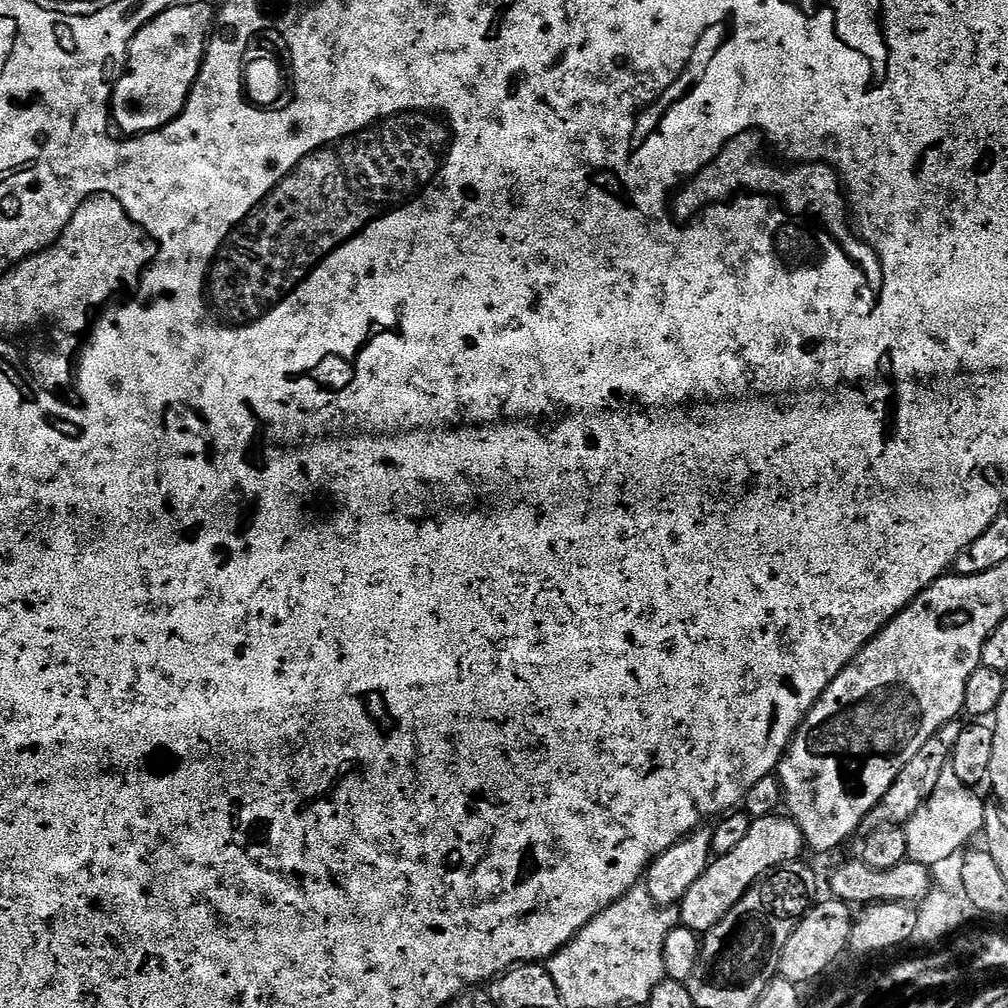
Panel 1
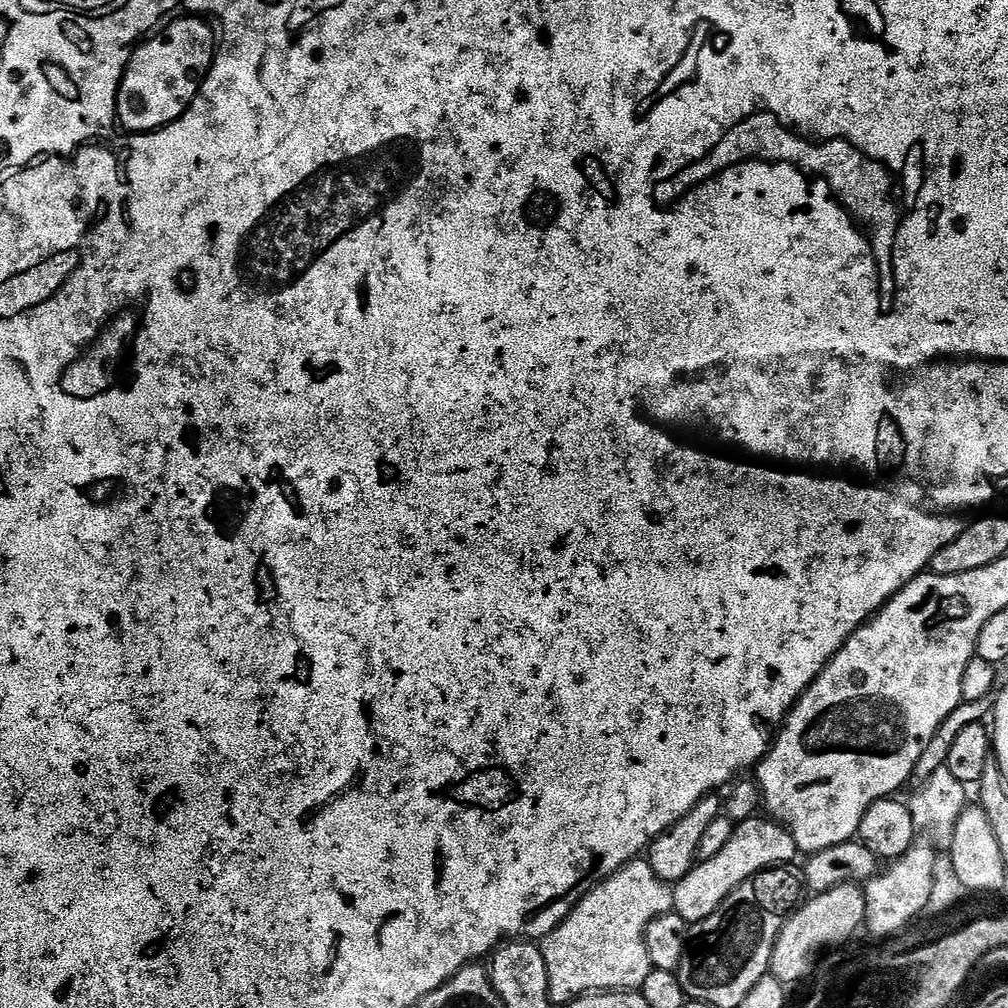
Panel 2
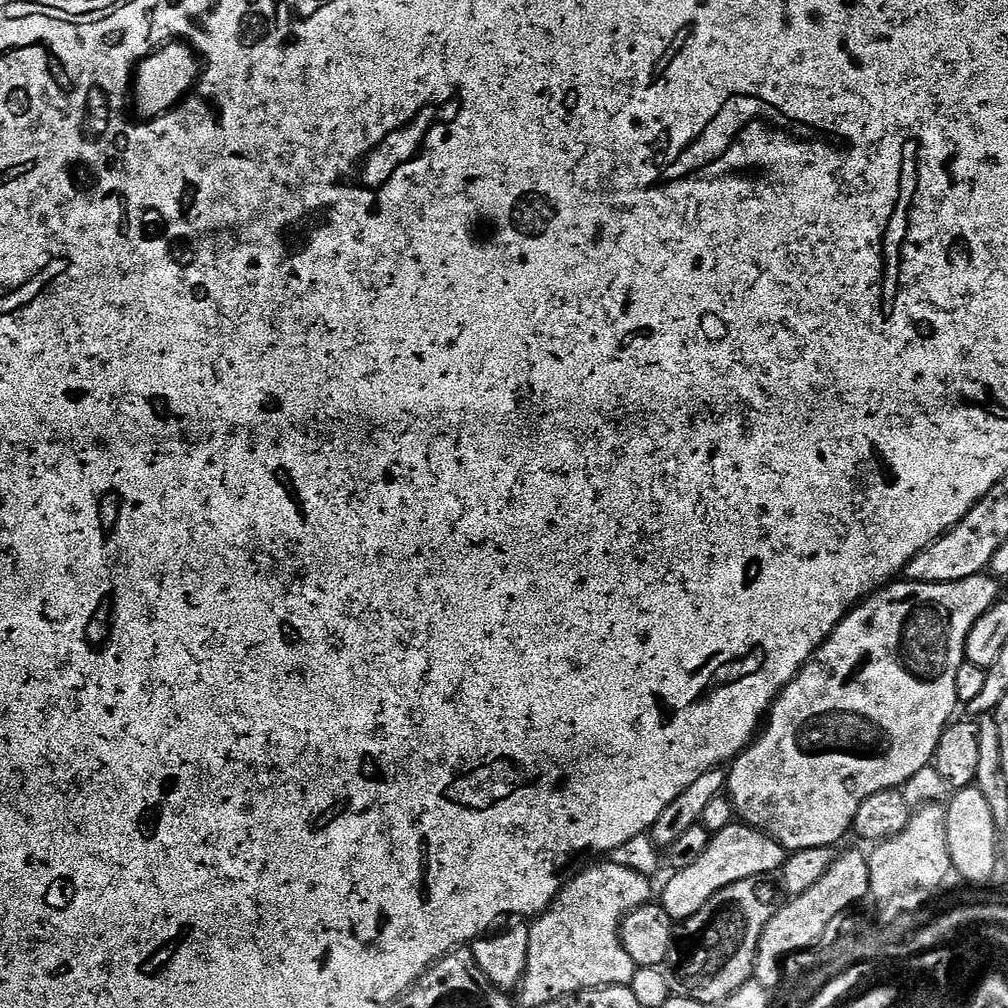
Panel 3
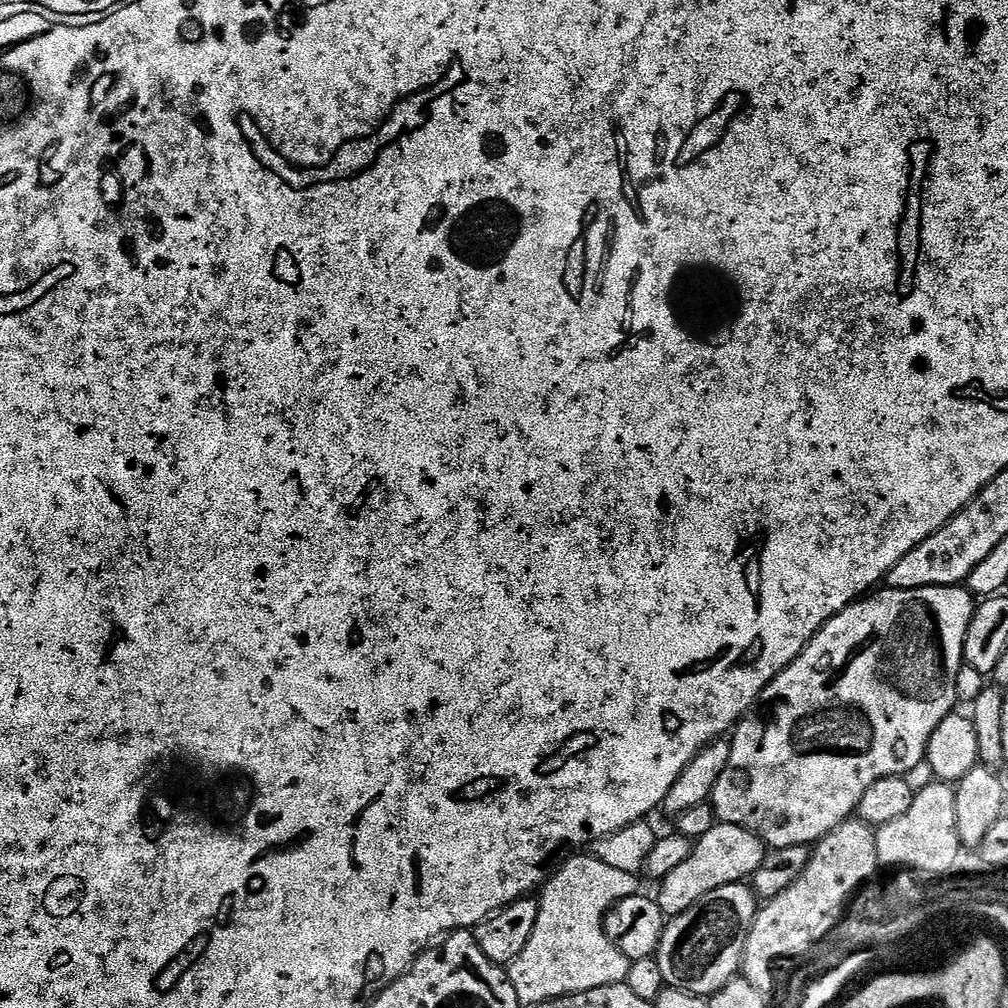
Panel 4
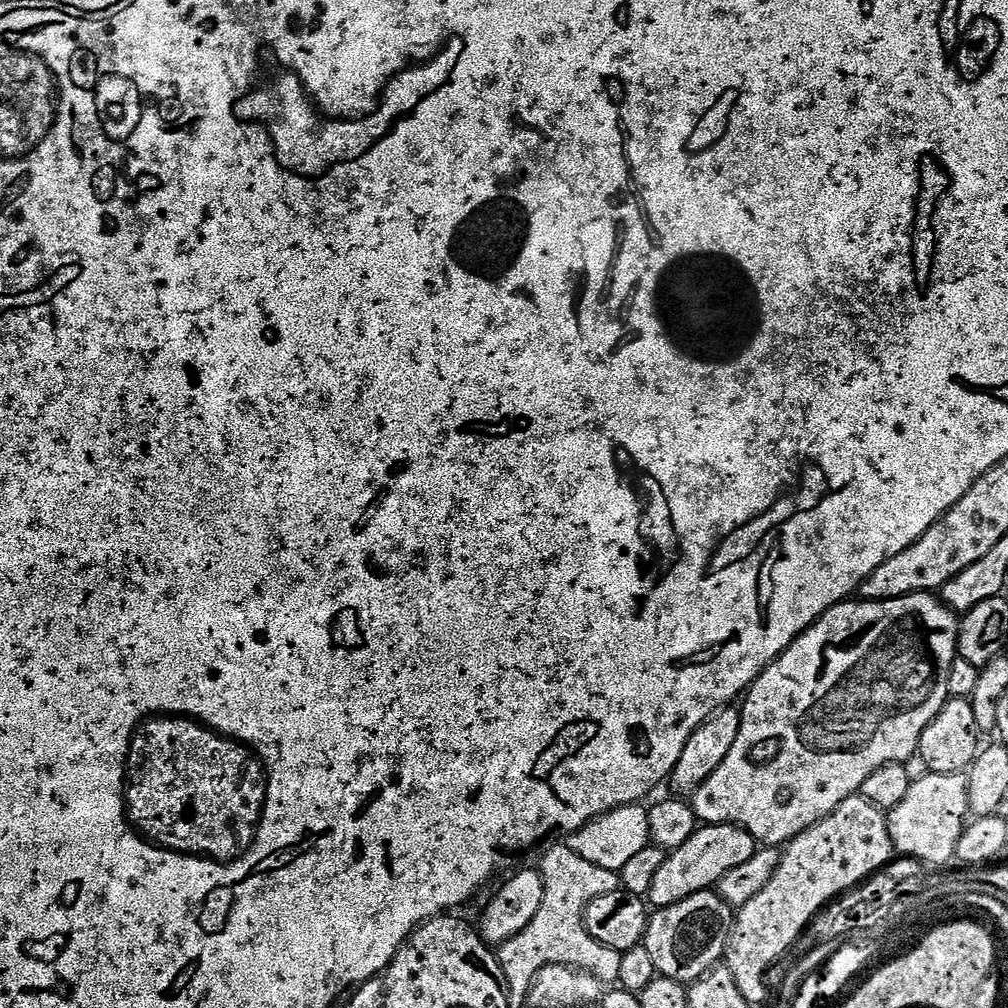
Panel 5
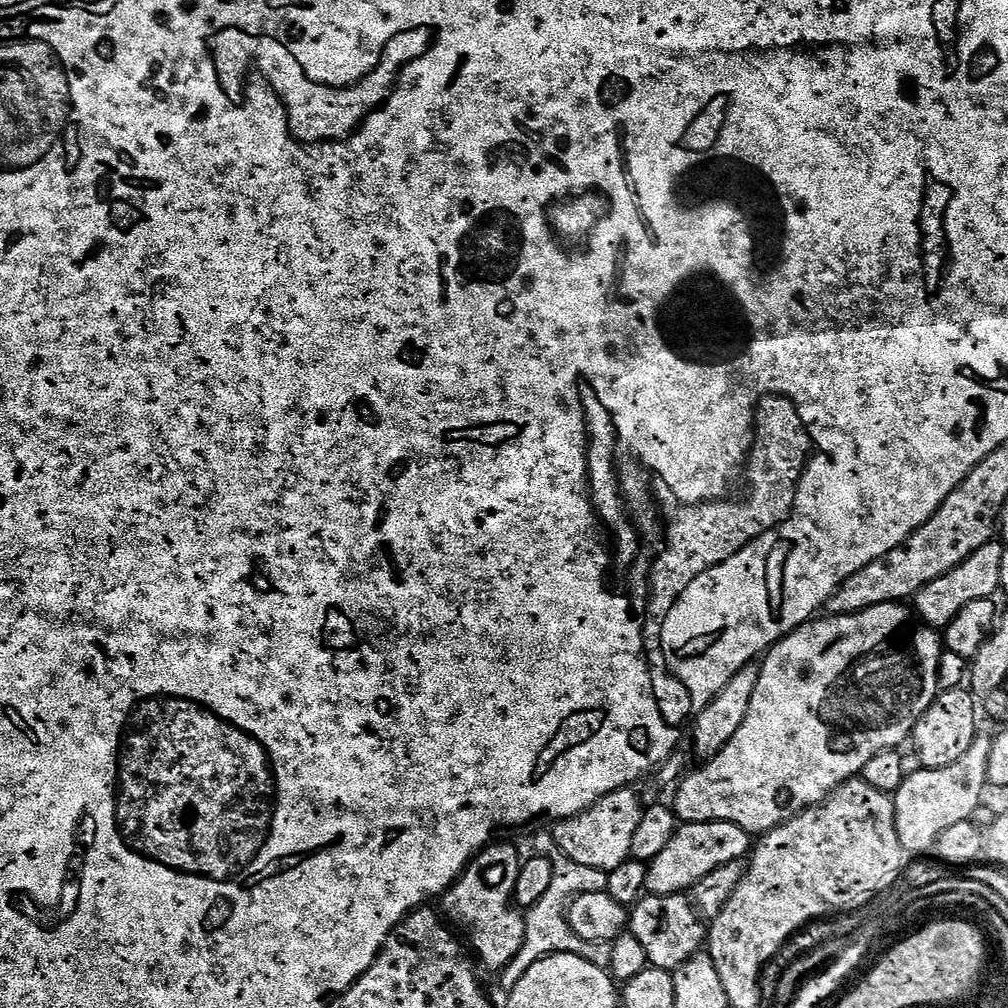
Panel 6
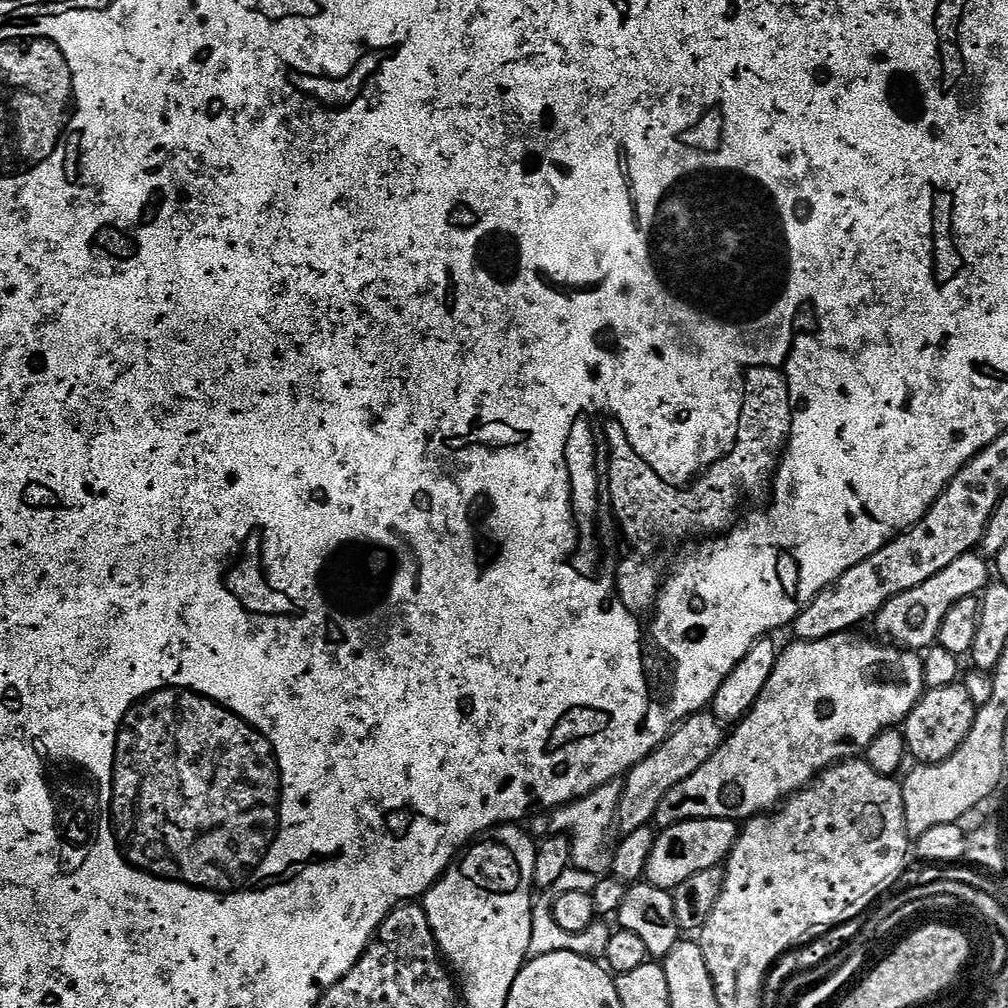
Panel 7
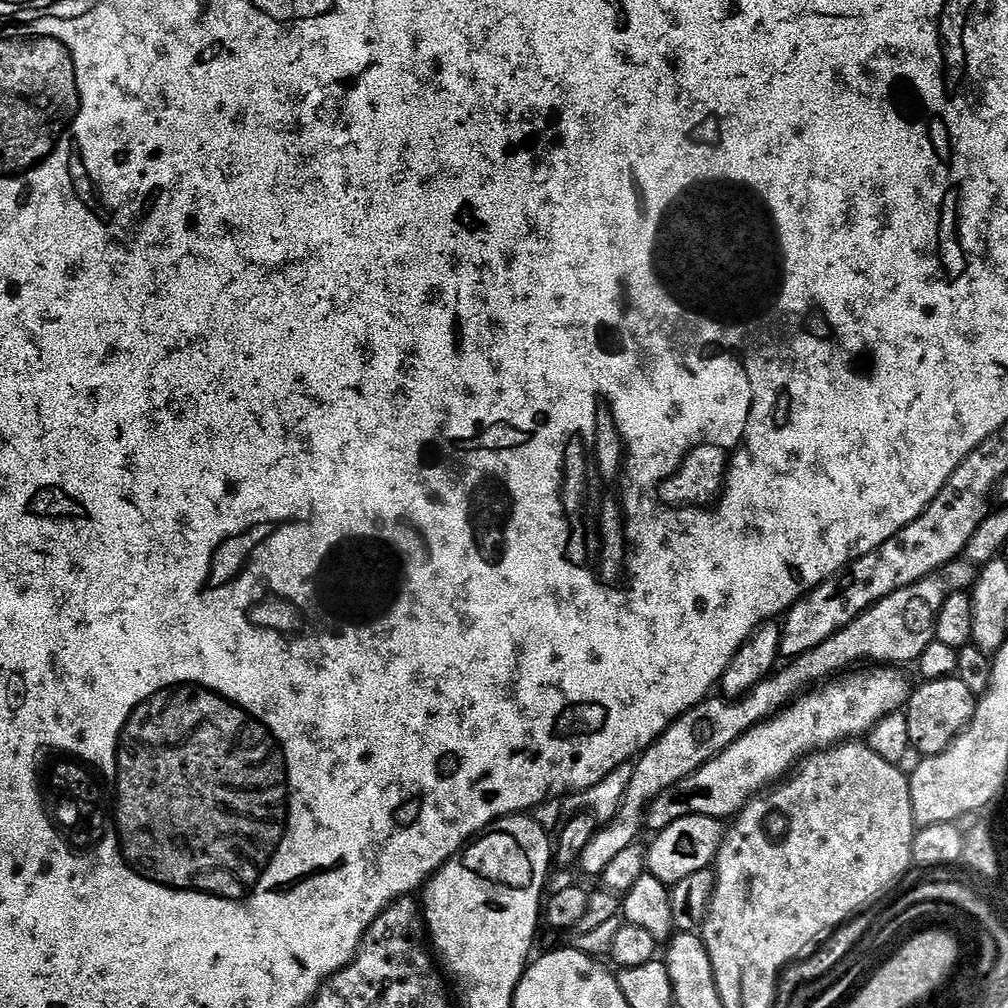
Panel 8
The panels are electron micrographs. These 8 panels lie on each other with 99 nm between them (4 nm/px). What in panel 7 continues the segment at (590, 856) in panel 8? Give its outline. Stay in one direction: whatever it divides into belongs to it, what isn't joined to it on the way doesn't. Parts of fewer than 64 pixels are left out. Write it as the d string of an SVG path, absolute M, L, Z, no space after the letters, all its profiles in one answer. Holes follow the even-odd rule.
M979 551L962 554L962 558L954 558L954 562L946 566L946 570L938 570L934 578L926 578L922 586L914 586L914 590L906 590L893 600L887 600L884 607L876 613L874 625L876 624L878 631L893 636L897 640L895 643L905 649L928 650L937 643L942 618L950 614L950 606L954 606L954 602L962 602L962 598L979 597L988 587L988 568L990 572L989 561ZM711 711L696 712L680 721L646 759L632 767L624 780L620 804L617 806L615 823L621 828L621 833L627 834L639 828L647 828L653 823L658 802L666 798L666 794L670 794L674 786L690 778L694 770L701 768L719 750L726 739L724 728L725 725L717 720Z

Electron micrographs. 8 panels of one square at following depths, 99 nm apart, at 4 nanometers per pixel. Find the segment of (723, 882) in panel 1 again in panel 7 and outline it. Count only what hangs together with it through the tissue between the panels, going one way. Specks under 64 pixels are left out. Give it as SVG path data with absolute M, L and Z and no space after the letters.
M687 820L663 829L657 835L654 850L648 859L647 883L653 884L656 888L675 890L682 882L686 882L686 878L698 874L698 870L710 870L723 865L732 852L732 847L736 844L737 835L738 824L735 820Z

